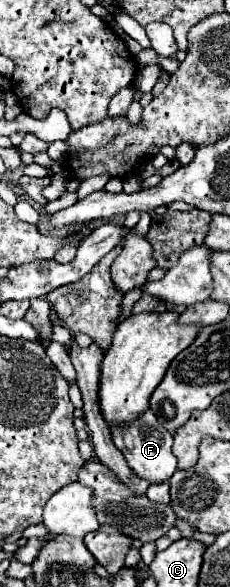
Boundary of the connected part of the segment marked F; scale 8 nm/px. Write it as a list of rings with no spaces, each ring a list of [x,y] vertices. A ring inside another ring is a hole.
[[[146,409],[146,413],[142,413],[142,417],[136,417],[134,421],[130,421],[130,425],[122,425],[122,429],[114,429],[112,441],[122,451],[130,469],[138,477],[148,479],[150,483],[162,483],[174,475],[176,457],[172,455],[172,435],[158,423],[152,409]]]

